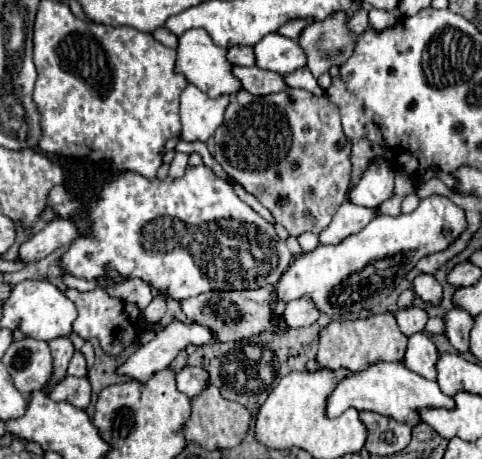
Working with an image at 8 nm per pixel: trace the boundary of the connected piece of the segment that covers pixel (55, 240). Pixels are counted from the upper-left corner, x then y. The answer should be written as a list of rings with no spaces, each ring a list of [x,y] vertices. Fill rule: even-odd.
[[[56,218],[52,222],[48,222],[48,226],[30,236],[22,246],[20,246],[20,258],[28,260],[28,262],[36,262],[46,258],[50,252],[54,252],[60,246],[70,244],[72,240],[76,240],[76,236],[80,236],[78,226],[74,220],[70,218]]]

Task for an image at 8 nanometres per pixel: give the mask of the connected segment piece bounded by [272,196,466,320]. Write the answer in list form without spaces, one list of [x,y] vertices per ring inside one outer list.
[[[430,196],[414,212],[396,218],[378,214],[366,228],[344,238],[340,244],[324,244],[300,254],[274,284],[272,302],[290,302],[308,296],[332,320],[358,316],[360,310],[376,308],[422,256],[444,250],[464,228],[464,210],[444,196]]]

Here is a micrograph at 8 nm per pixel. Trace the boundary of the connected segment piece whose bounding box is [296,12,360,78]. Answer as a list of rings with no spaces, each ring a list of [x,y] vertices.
[[[332,12],[324,20],[310,20],[304,32],[296,38],[304,54],[308,56],[308,68],[318,78],[324,72],[330,72],[332,66],[344,64],[356,48],[360,34],[348,32],[348,14]]]

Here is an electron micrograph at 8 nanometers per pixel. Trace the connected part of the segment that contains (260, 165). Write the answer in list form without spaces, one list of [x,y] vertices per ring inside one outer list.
[[[286,88],[268,96],[252,96],[246,90],[236,92],[224,114],[224,124],[216,130],[216,162],[232,176],[246,192],[258,198],[258,202],[270,210],[274,220],[282,224],[290,236],[304,232],[322,232],[334,212],[348,198],[350,174],[352,174],[352,140],[344,136],[340,114],[336,104],[326,96],[314,96],[308,90]]]

